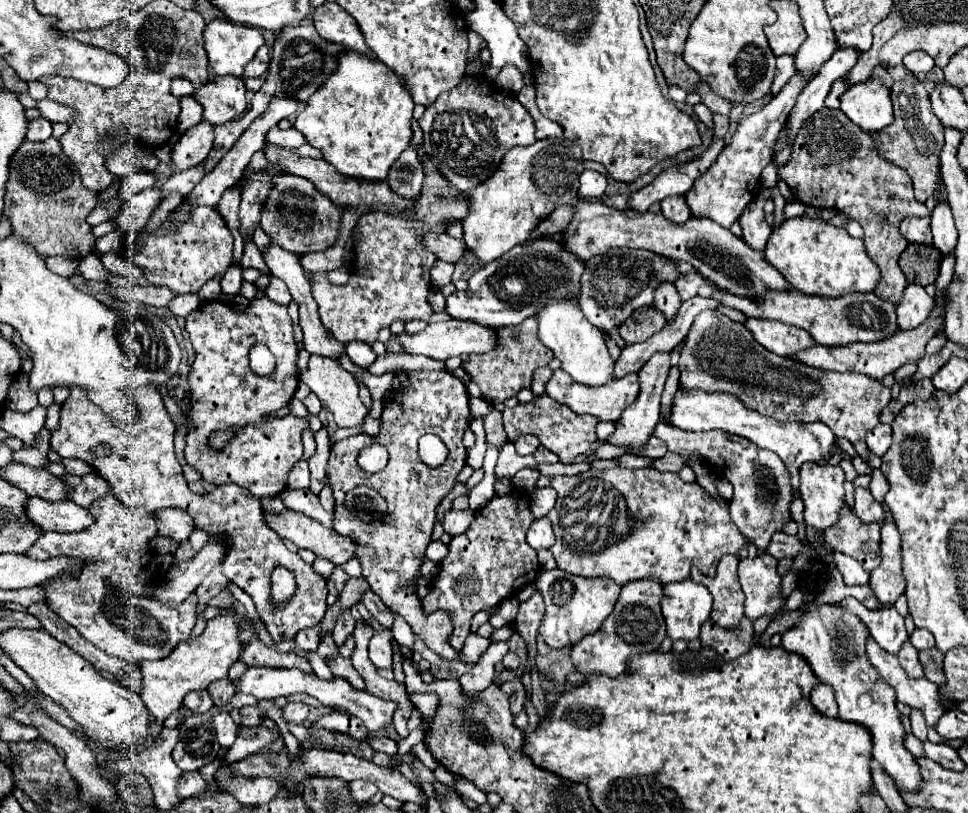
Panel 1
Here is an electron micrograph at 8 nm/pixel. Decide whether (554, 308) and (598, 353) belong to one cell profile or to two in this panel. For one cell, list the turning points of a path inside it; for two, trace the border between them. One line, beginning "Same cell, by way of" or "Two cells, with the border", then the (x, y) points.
Same cell, by way of (592, 346)

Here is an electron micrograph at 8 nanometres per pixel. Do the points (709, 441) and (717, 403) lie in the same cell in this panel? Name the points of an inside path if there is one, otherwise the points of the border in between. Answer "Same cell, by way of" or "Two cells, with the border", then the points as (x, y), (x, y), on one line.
Two cells, with the border (666, 420), (667, 423), (683, 431), (709, 432), (710, 430), (721, 430), (734, 436), (747, 438), (756, 446), (777, 454), (785, 465)

